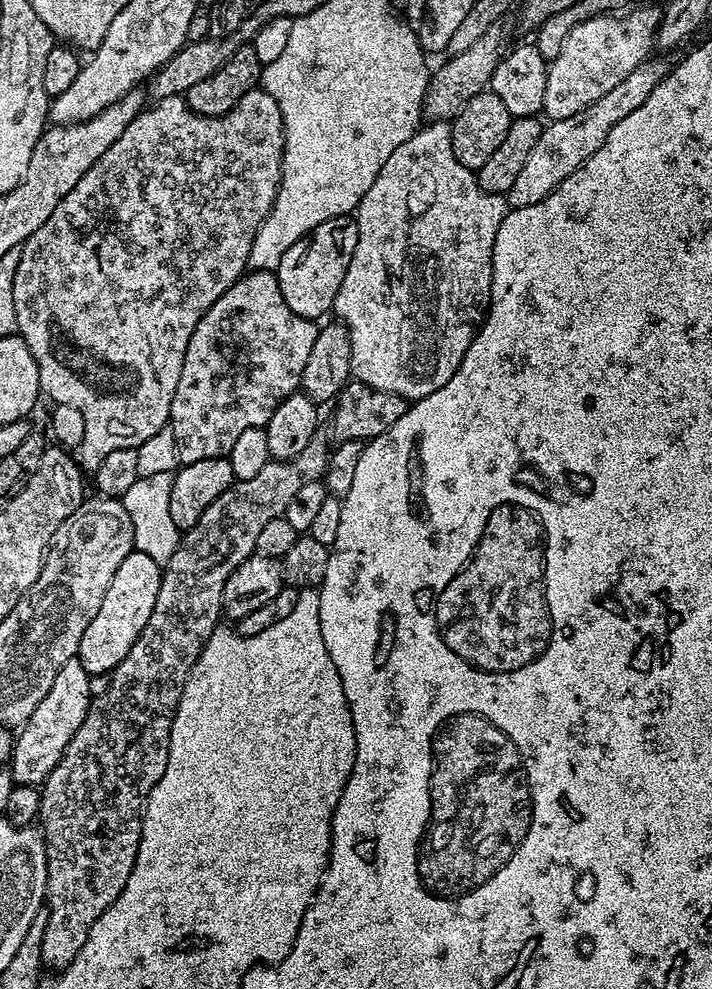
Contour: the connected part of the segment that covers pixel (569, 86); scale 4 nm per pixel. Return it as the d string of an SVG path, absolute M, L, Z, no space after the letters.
M629 7L619 14L605 14L592 16L586 22L574 26L570 34L562 42L562 50L551 60L548 65L548 77L546 78L546 96L544 98L543 115L549 121L570 118L570 114L578 114L578 110L586 110L590 102L598 102L606 90L614 90L626 74L630 74L635 68L649 59L651 48L654 48L656 29L660 26L661 9Z

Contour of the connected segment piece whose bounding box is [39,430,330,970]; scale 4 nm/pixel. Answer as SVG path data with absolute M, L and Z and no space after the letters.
M318 430L310 438L306 450L302 450L302 454L298 454L298 458L294 458L293 460L270 459L268 464L263 466L258 474L255 474L254 478L236 480L225 492L218 494L218 498L214 502L210 502L210 506L206 506L206 510L202 510L202 518L198 518L198 522L191 530L183 533L180 545L176 547L174 554L169 558L167 564L163 565L160 574L158 602L154 602L154 614L150 614L150 622L146 622L142 634L138 634L138 642L134 642L134 646L130 646L130 654L126 654L126 658L122 658L122 662L118 667L112 669L110 673L112 685L101 696L99 693L93 699L91 706L88 707L86 718L78 730L78 734L74 734L74 738L70 738L70 746L66 746L66 750L62 754L58 766L54 766L54 770L49 774L48 779L44 781L40 797L39 819L41 821L44 820L44 824L42 823L42 835L45 844L48 845L48 881L46 882L46 890L44 891L46 897L46 919L44 920L42 958L49 969L51 967L56 968L55 970L67 968L68 963L78 954L78 950L82 950L82 946L86 946L86 938L90 934L90 926L94 926L94 922L98 922L98 918L118 898L118 894L124 892L126 882L134 870L134 862L138 854L140 831L142 830L142 822L144 821L144 804L148 800L150 790L156 785L158 778L162 778L162 774L166 770L168 751L170 750L172 719L176 713L178 702L182 698L182 690L184 689L184 683L190 674L190 670L196 665L196 659L200 656L200 651L204 649L204 643L208 641L212 631L221 623L222 609L224 607L224 587L230 578L230 574L234 574L236 567L256 552L258 533L262 531L262 526L266 526L266 522L270 522L275 516L283 516L286 506L290 506L290 498L294 498L294 494L298 494L298 489L306 481L319 480L323 477L324 471L328 468L329 455L329 433L324 430Z

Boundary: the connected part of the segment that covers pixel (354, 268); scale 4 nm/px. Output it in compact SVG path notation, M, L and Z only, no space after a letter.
M438 120L425 123L416 129L390 158L386 158L386 166L378 170L374 184L361 198L357 206L354 219L358 226L358 246L354 246L354 254L350 258L350 266L346 270L346 278L342 278L342 286L338 286L338 294L332 303L334 316L339 323L348 328L350 334L350 362L352 363L352 376L362 381L374 390L382 390L386 394L398 394L403 400L415 402L434 394L450 378L454 378L454 370L462 362L470 342L476 336L476 329L484 323L484 313L490 298L492 285L492 255L494 254L494 238L498 234L498 226L504 221L504 216L509 212L508 201L504 196L483 192L476 181L473 169L462 166L458 158L454 158L452 145L452 125L449 121Z

